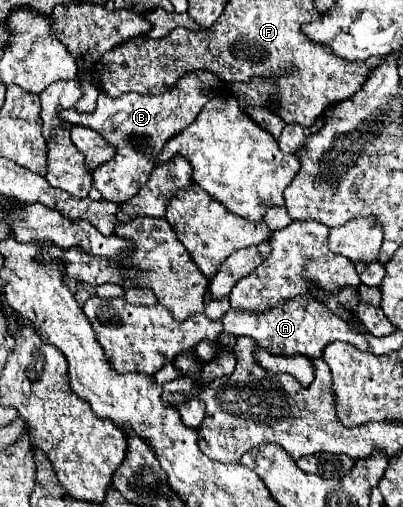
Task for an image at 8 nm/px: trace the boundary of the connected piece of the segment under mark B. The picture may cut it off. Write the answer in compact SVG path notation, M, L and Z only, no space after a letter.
M193 70L185 74L175 84L175 88L159 96L141 96L131 92L123 94L119 100L113 100L103 96L101 92L97 98L97 108L93 112L73 116L73 124L81 124L99 132L107 142L117 148L117 156L93 172L93 186L103 194L105 200L111 200L115 204L131 200L131 196L135 196L135 192L139 192L139 188L147 182L155 166L155 154L165 146L165 142L187 128L207 104L207 100L211 100L211 96L223 92L225 82L215 78L207 70Z

